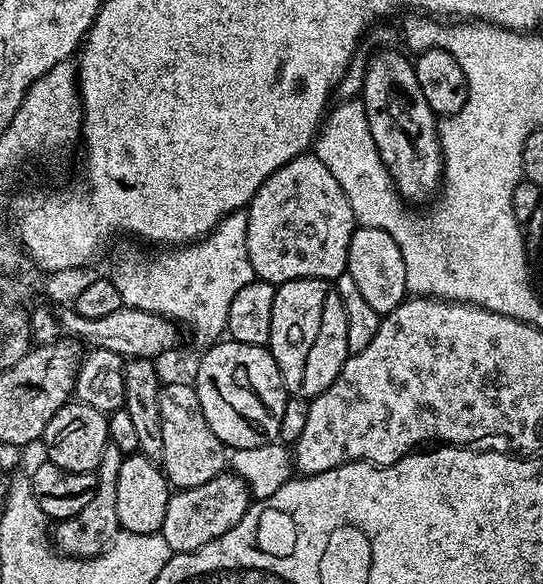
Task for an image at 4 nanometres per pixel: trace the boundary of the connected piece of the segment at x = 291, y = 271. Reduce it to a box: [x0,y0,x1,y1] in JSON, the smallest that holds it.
[245,154,357,286]

